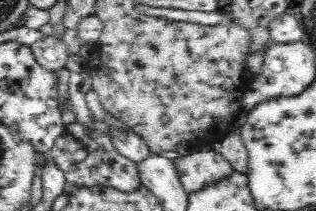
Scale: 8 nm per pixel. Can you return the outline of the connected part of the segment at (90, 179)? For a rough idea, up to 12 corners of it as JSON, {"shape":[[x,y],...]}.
{"shape":[[77,121],[48,155],[78,188],[141,189],[137,164]]}

